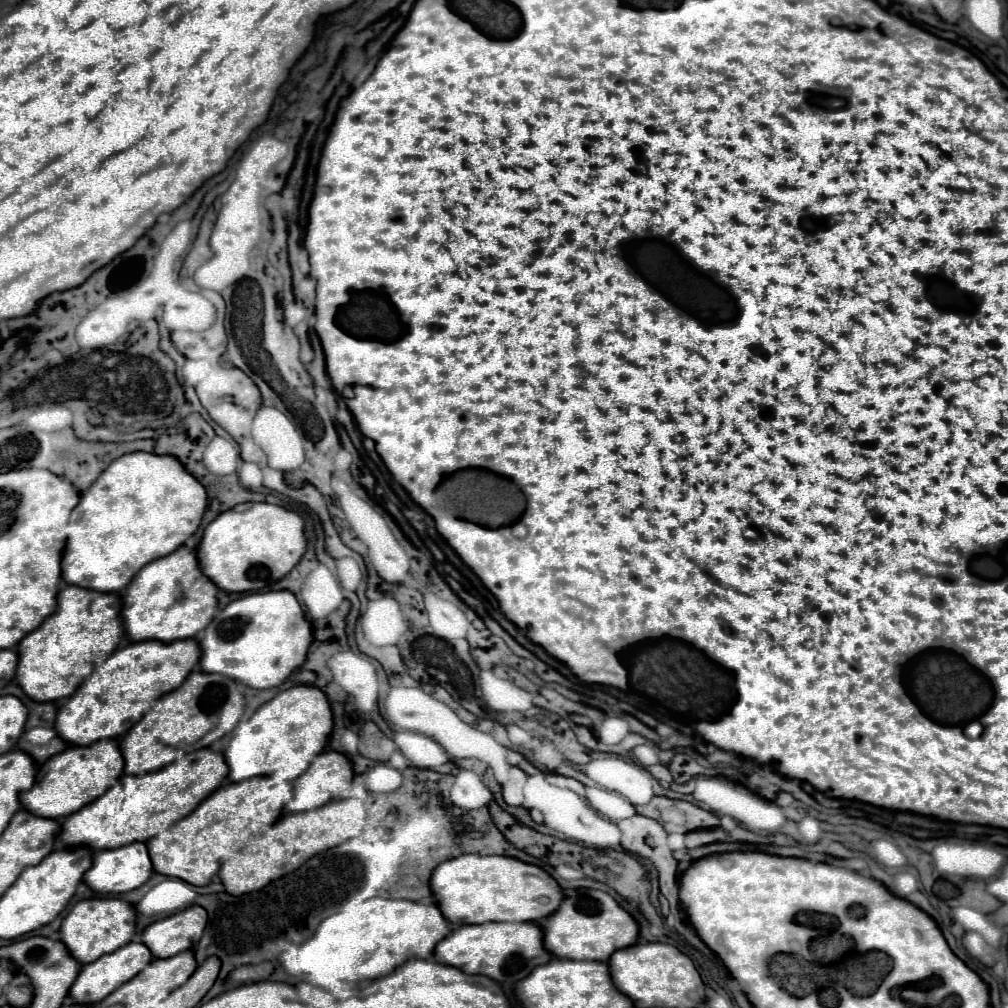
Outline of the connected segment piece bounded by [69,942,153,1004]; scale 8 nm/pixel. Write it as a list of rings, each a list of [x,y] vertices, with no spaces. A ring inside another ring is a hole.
[[[131,942],[127,946],[121,946],[113,954],[105,954],[91,964],[83,964],[77,980],[73,982],[73,986],[69,990],[69,996],[75,1004],[97,1004],[97,1002],[101,1002],[101,998],[105,998],[113,990],[117,990],[117,986],[121,986],[129,978],[133,978],[133,974],[139,974],[151,960],[153,960],[153,954],[143,942]]]

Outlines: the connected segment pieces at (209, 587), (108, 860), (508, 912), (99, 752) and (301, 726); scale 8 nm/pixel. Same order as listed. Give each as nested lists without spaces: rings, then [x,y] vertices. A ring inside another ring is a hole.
[[[179,546],[173,554],[149,562],[141,568],[123,592],[121,618],[129,640],[185,640],[201,632],[217,612],[217,586],[201,574],[195,548]]]
[[[133,842],[129,846],[121,846],[117,850],[97,850],[93,854],[93,866],[85,872],[85,882],[101,894],[123,894],[143,886],[153,874],[153,862],[149,858],[149,850],[143,842]]]
[[[463,854],[439,864],[431,876],[431,890],[443,916],[453,924],[485,924],[485,922],[541,922],[551,916],[563,902],[565,894],[557,880],[535,864],[525,864],[511,856]]]
[[[111,738],[95,742],[91,746],[69,746],[61,754],[55,754],[49,758],[37,772],[35,784],[31,790],[23,792],[19,796],[25,810],[31,814],[43,816],[43,818],[65,818],[69,814],[75,814],[81,810],[81,806],[87,806],[93,802],[93,798],[99,798],[117,782],[117,778],[123,774],[123,754],[119,750],[119,744]]]
[[[299,684],[283,690],[273,700],[265,702],[247,722],[239,724],[233,732],[233,738],[223,752],[229,766],[229,780],[241,782],[279,770],[297,778],[309,768],[309,762],[325,750],[331,732],[333,710],[321,688]]]

